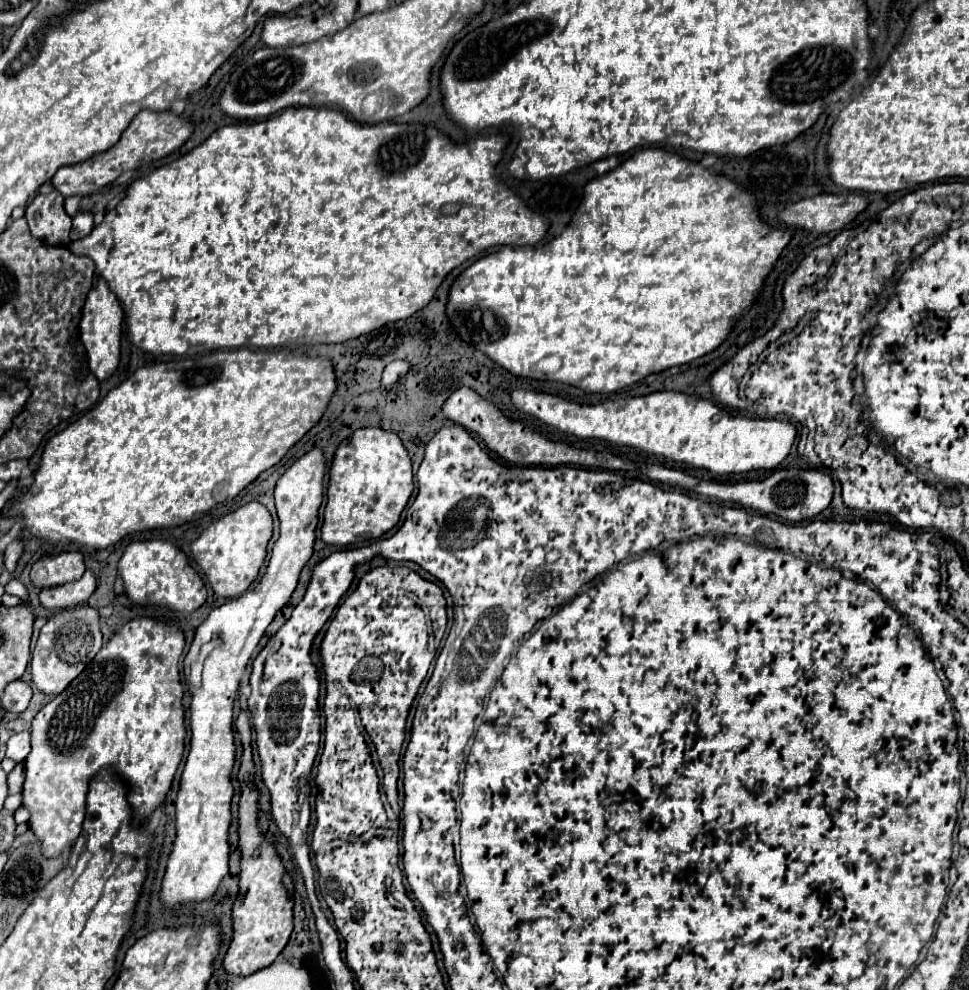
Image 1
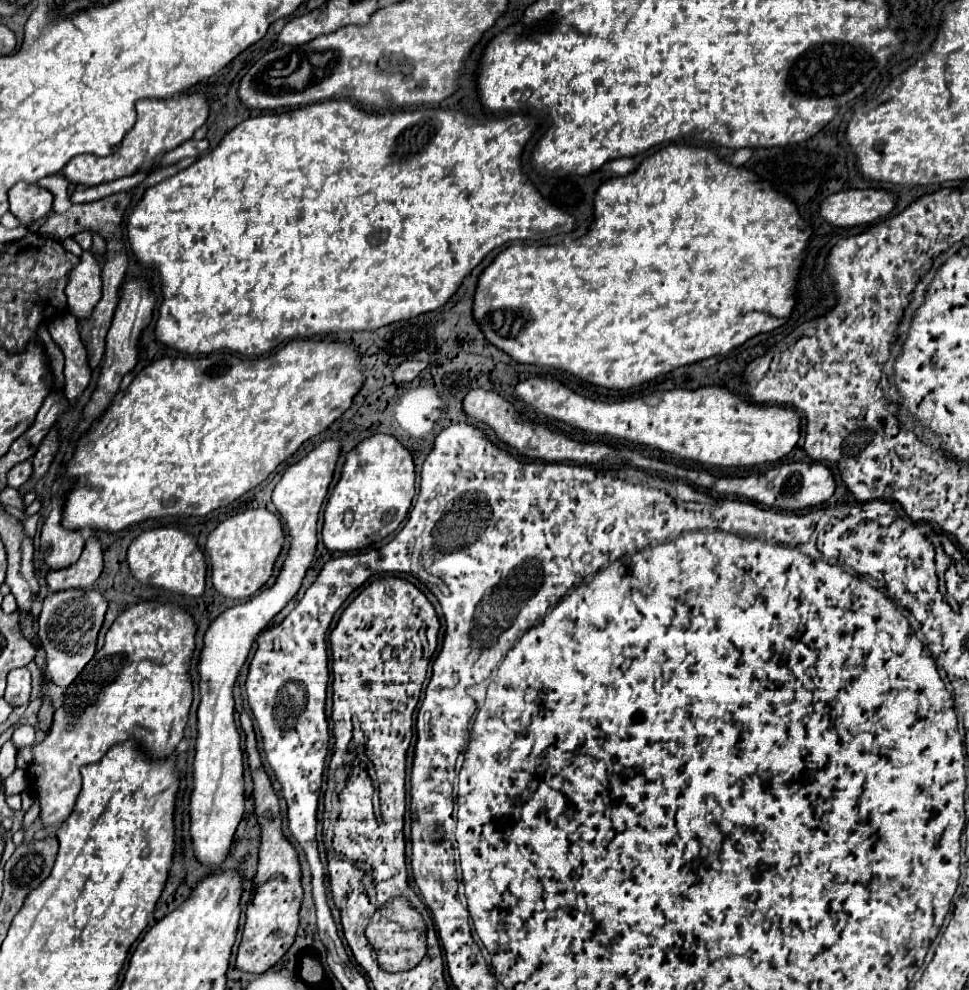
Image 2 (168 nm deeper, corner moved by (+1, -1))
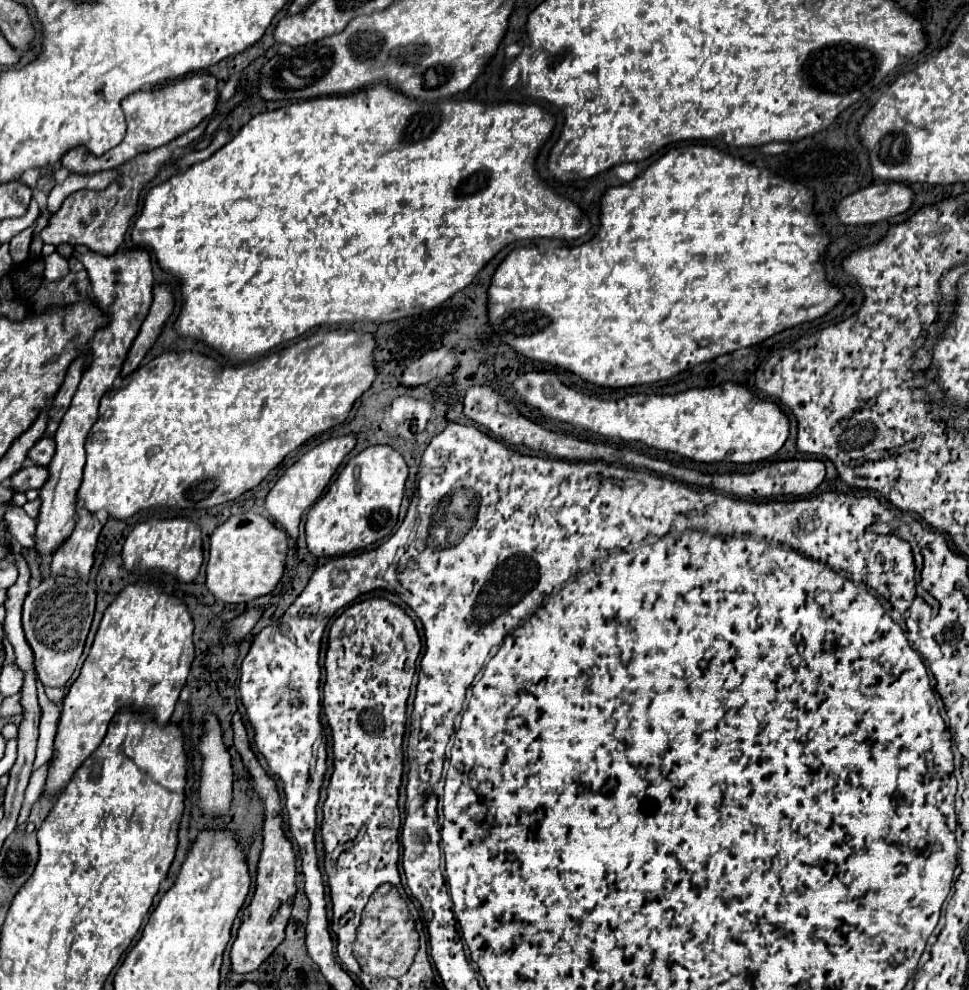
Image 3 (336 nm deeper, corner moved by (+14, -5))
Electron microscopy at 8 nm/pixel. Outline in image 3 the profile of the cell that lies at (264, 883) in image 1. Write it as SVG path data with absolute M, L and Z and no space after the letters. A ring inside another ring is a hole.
M240 712L234 714L232 718L232 728L234 728L234 746L242 756L244 766L248 768L248 772L252 774L254 782L256 782L256 790L266 806L266 820L264 820L264 848L260 854L260 862L258 862L258 876L256 876L256 892L254 898L250 902L250 906L244 910L242 916L242 926L238 930L238 936L232 944L230 950L230 958L232 958L232 970L238 974L246 974L256 970L276 948L278 944L284 940L284 928L290 920L290 908L294 902L294 894L296 894L296 856L294 856L294 848L290 844L290 840L284 836L282 830L282 806L280 806L280 794L276 788L276 782L272 780L272 776L258 764L258 758L254 756L252 748L250 748L250 740L248 740L248 732L246 732L246 724Z

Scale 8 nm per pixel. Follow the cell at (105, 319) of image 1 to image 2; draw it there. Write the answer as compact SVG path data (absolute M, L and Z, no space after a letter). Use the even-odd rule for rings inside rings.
M83 252L79 266L71 270L69 284L65 288L71 314L77 320L91 316L95 304L101 300L101 288L101 266L89 252Z

